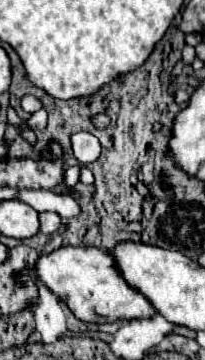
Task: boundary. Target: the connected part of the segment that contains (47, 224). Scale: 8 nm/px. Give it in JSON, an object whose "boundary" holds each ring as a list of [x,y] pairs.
{"boundary":[[[41,213],[39,221],[41,221],[41,229],[39,231],[45,233],[45,235],[51,235],[61,227],[61,217],[55,215],[55,213]]]}

